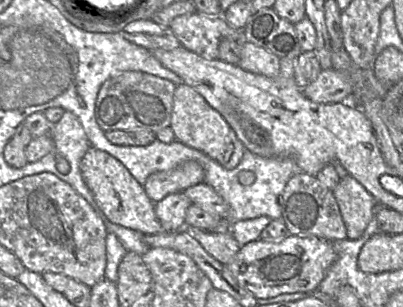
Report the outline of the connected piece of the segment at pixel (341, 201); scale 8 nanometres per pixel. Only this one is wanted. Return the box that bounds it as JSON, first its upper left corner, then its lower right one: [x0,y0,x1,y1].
[332,174,374,238]

